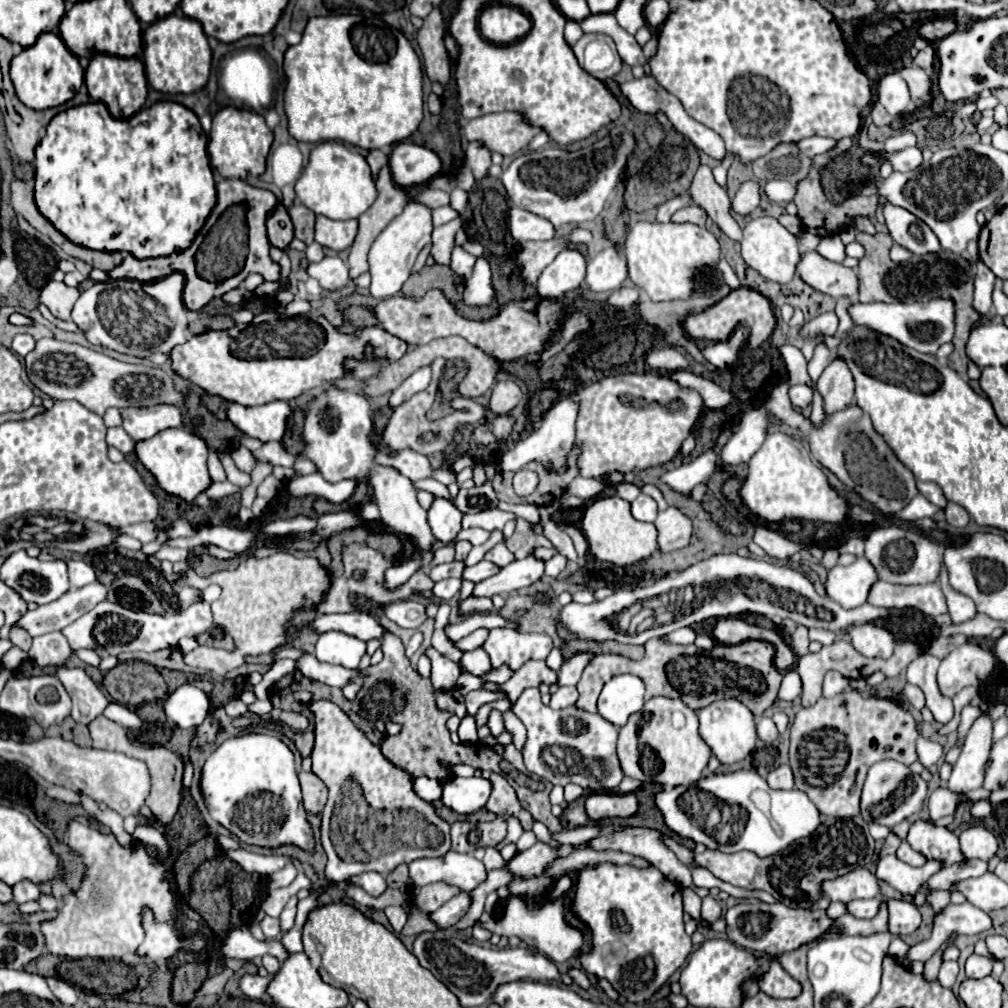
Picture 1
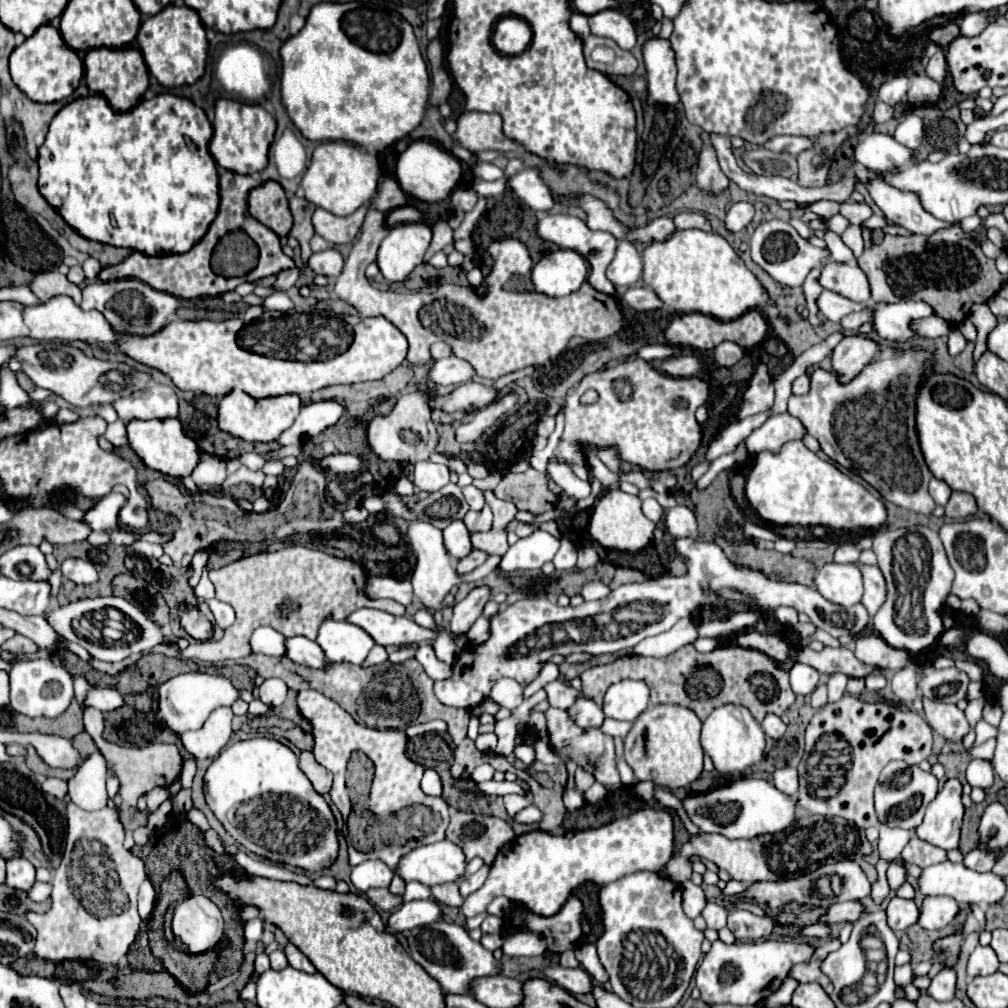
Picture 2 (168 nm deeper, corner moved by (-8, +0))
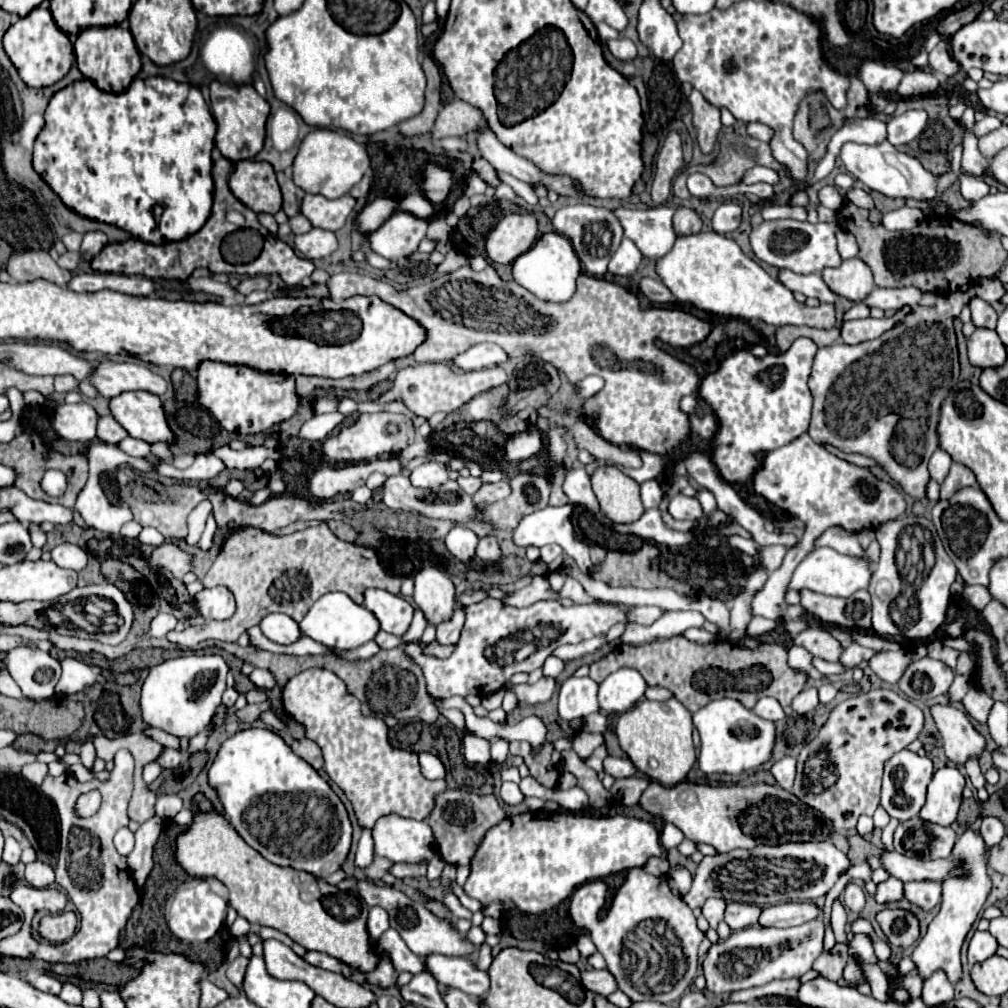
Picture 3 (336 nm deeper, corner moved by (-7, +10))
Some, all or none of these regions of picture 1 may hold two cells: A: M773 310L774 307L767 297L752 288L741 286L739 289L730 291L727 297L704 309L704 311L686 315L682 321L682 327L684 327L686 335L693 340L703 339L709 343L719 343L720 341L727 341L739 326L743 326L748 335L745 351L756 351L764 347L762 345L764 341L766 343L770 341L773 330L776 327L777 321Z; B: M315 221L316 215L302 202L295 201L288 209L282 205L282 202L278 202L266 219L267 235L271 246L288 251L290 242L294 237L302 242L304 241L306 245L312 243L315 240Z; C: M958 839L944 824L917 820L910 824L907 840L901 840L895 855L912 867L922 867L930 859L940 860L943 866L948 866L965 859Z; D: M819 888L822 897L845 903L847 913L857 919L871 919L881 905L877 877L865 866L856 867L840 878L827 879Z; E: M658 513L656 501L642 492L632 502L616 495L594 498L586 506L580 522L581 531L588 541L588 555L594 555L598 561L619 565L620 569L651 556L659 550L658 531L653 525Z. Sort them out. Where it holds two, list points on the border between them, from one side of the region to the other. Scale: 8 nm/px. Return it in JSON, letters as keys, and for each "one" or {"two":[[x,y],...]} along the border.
{"A":"one","B":{"two":[[287,209],[291,223],[294,236]]},"C":{"two":[[907,840],[914,849],[928,860]]},"D":{"two":[[879,897],[853,899],[846,904]]},"E":{"two":[[631,502],[630,512],[635,518],[652,522]]}}

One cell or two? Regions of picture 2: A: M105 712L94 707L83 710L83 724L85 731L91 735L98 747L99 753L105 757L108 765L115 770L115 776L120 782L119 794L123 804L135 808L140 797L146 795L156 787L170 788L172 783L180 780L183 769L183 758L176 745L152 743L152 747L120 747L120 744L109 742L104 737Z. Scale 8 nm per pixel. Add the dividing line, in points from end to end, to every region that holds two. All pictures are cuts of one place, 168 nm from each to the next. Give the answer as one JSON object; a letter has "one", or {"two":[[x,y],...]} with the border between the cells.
{"A":"one"}

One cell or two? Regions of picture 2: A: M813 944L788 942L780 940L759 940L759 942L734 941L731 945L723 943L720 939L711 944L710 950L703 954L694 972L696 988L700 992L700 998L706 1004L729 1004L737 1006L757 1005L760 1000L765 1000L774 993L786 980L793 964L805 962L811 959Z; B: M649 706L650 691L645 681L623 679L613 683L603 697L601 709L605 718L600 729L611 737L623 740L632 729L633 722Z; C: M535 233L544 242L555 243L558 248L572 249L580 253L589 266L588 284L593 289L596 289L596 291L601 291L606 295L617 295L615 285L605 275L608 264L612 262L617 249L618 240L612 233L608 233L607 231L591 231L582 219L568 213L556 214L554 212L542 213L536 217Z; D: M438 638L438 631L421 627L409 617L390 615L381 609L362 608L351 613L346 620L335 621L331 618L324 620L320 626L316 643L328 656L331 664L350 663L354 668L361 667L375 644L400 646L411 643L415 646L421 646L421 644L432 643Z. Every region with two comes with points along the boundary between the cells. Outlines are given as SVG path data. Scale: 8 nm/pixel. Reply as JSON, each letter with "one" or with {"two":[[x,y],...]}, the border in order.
{"A":"one","B":{"two":[[605,717],[608,716],[632,722]]},"C":"one","D":{"two":[[345,620],[359,626],[375,643]]}}

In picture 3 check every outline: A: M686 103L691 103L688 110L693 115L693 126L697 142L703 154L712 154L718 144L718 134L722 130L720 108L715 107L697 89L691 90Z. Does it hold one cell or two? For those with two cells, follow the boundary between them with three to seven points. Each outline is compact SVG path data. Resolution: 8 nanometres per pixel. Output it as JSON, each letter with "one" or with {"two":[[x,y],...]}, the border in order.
{"A":"one"}

